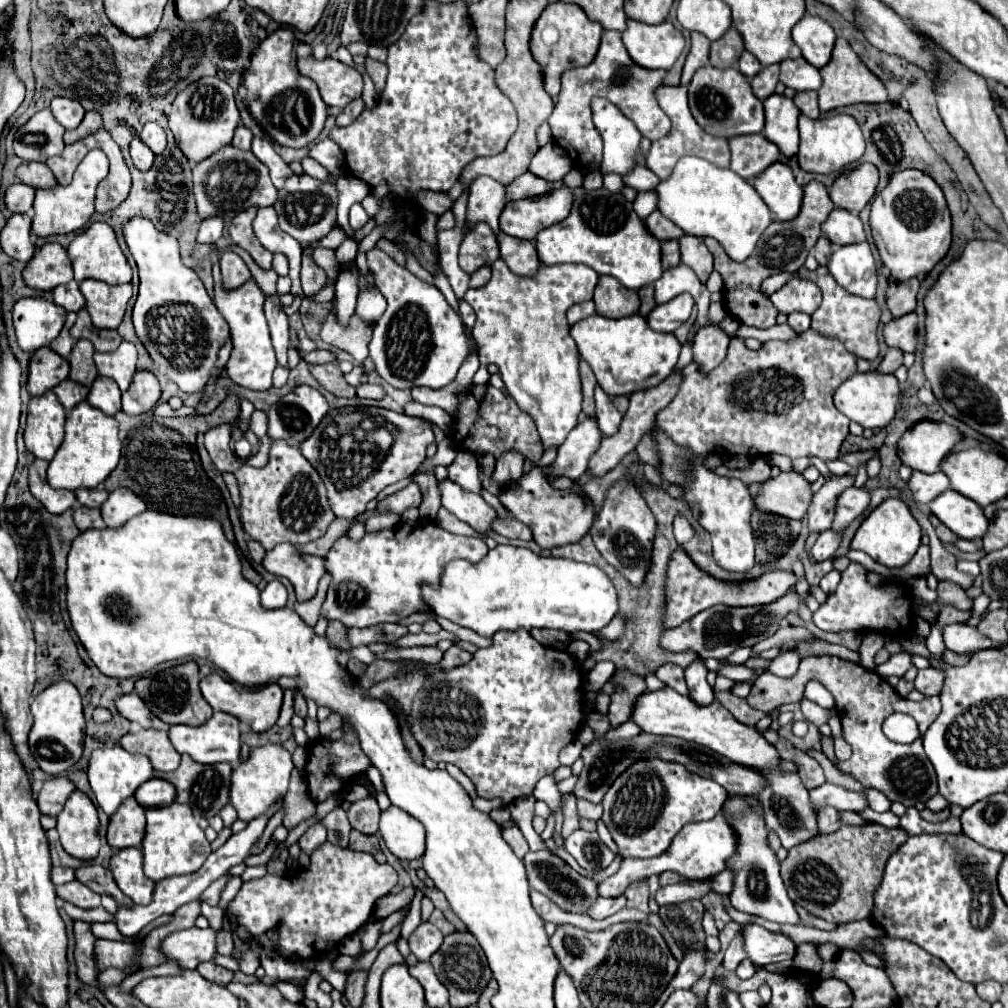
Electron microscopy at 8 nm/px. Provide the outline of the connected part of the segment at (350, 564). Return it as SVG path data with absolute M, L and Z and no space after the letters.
M400 522L396 528L386 528L378 532L366 532L360 542L354 542L348 532L344 532L330 552L326 554L326 572L332 574L332 582L328 586L326 600L322 604L320 614L332 622L338 620L346 628L366 628L376 626L384 622L400 622L402 618L410 616L412 612L418 612L424 606L422 594L420 594L420 582L430 582L432 586L438 584L444 566L454 558L464 558L468 562L478 562L486 556L488 546L480 536L456 536L452 532L446 532L436 522Z

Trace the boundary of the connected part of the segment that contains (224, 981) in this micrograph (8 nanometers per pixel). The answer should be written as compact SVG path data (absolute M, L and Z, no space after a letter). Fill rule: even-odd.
M202 962L196 970L198 970L206 980L210 980L210 982L214 982L214 984L220 984L220 986L228 986L228 982L232 982L232 972L226 970L226 968L216 966L214 962Z

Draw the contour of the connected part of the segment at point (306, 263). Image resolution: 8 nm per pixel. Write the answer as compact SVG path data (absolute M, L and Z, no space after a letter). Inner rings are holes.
M304 250L304 258L302 258L302 272L300 272L300 280L302 280L302 290L306 296L314 296L316 292L320 292L324 288L326 282L326 272L320 270L312 258L310 258L312 250Z

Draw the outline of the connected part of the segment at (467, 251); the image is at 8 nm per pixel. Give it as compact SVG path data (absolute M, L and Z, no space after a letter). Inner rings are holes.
M478 222L462 240L458 262L466 274L476 272L480 266L492 266L498 258L496 234L486 222Z

